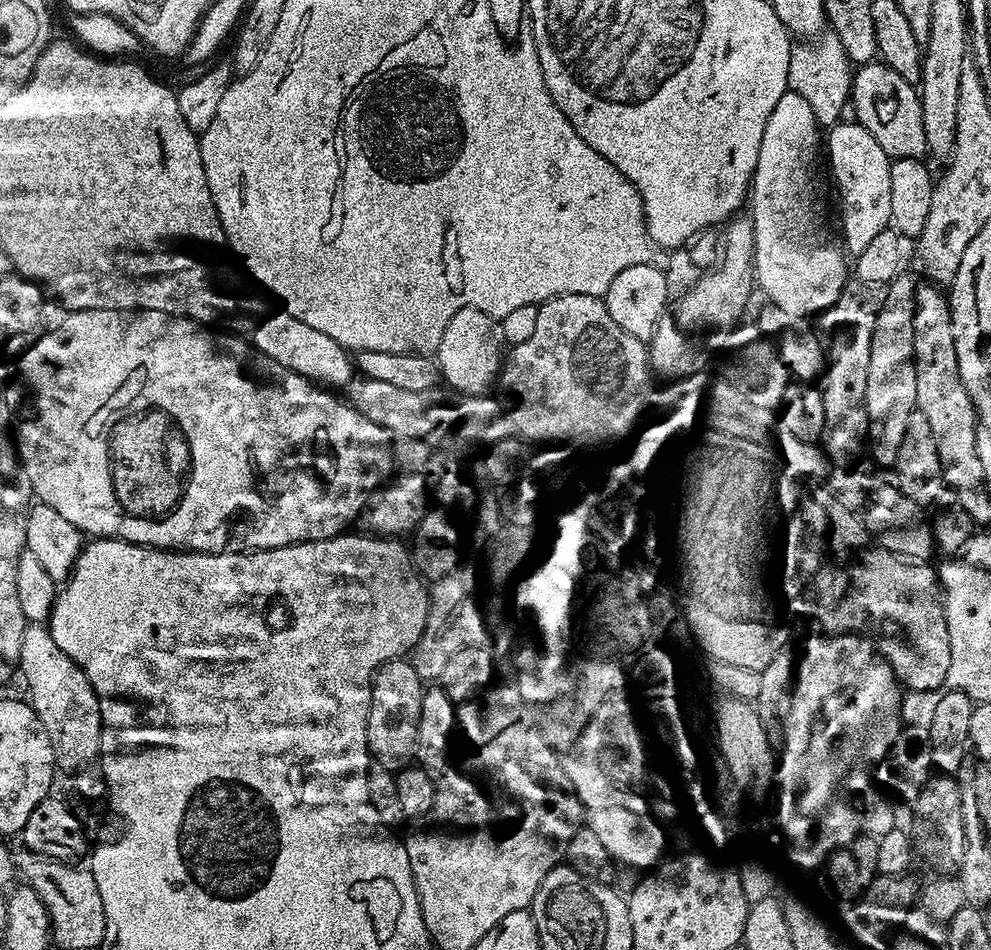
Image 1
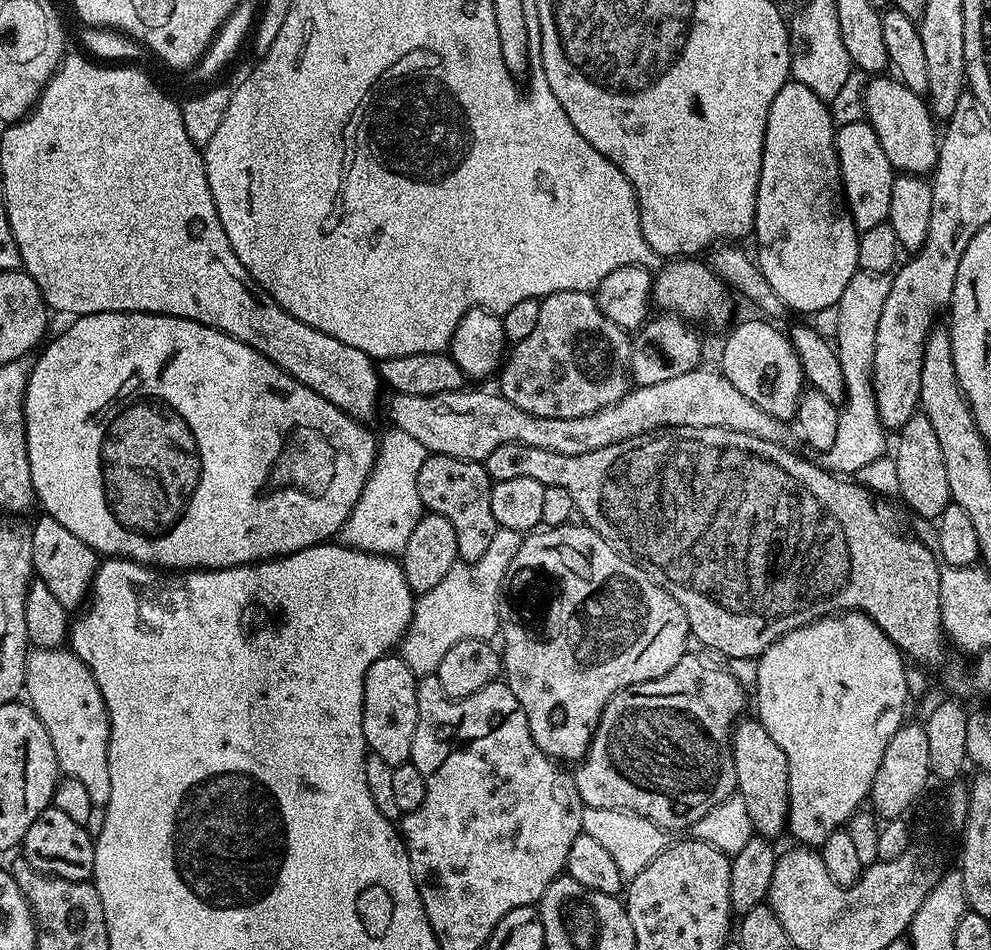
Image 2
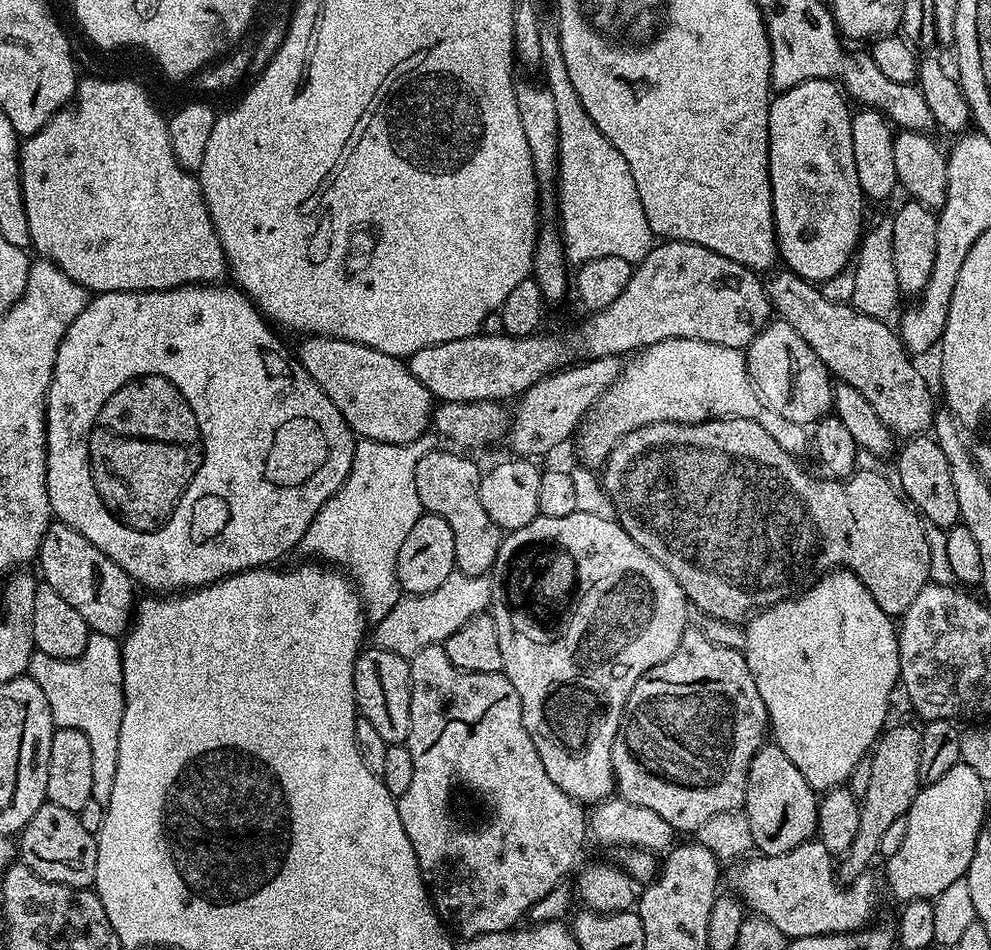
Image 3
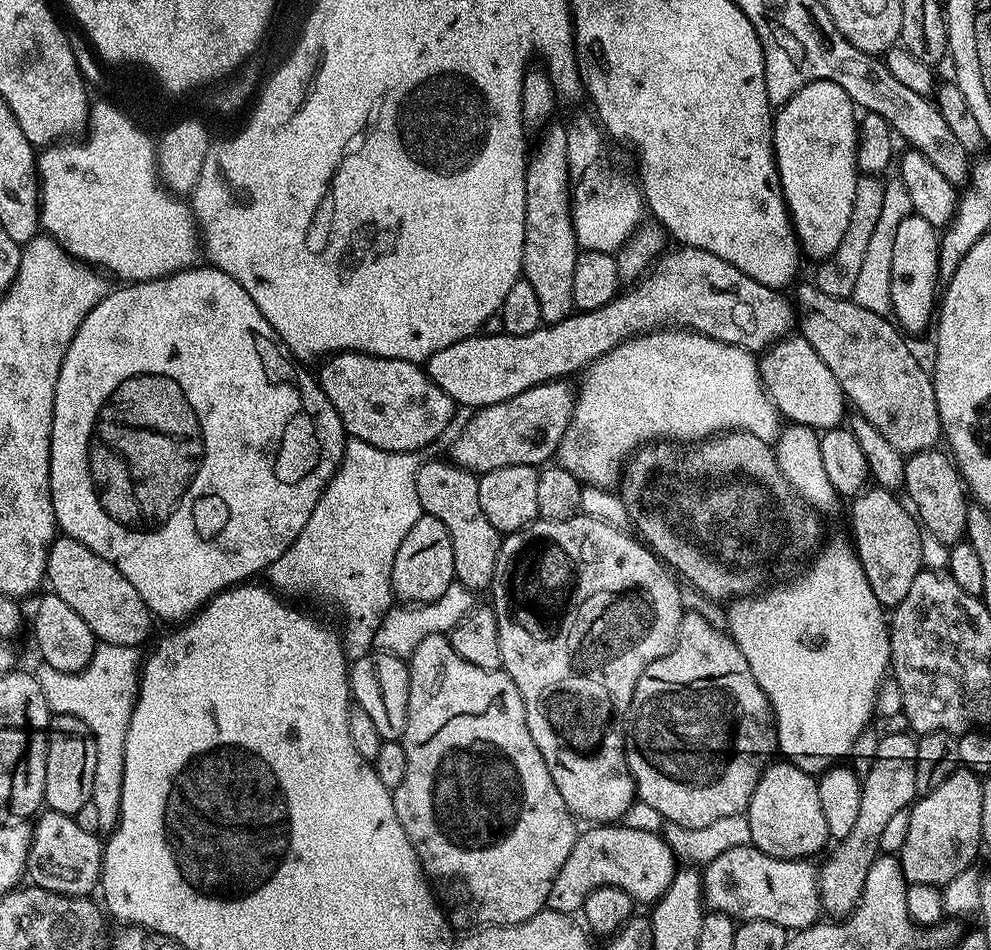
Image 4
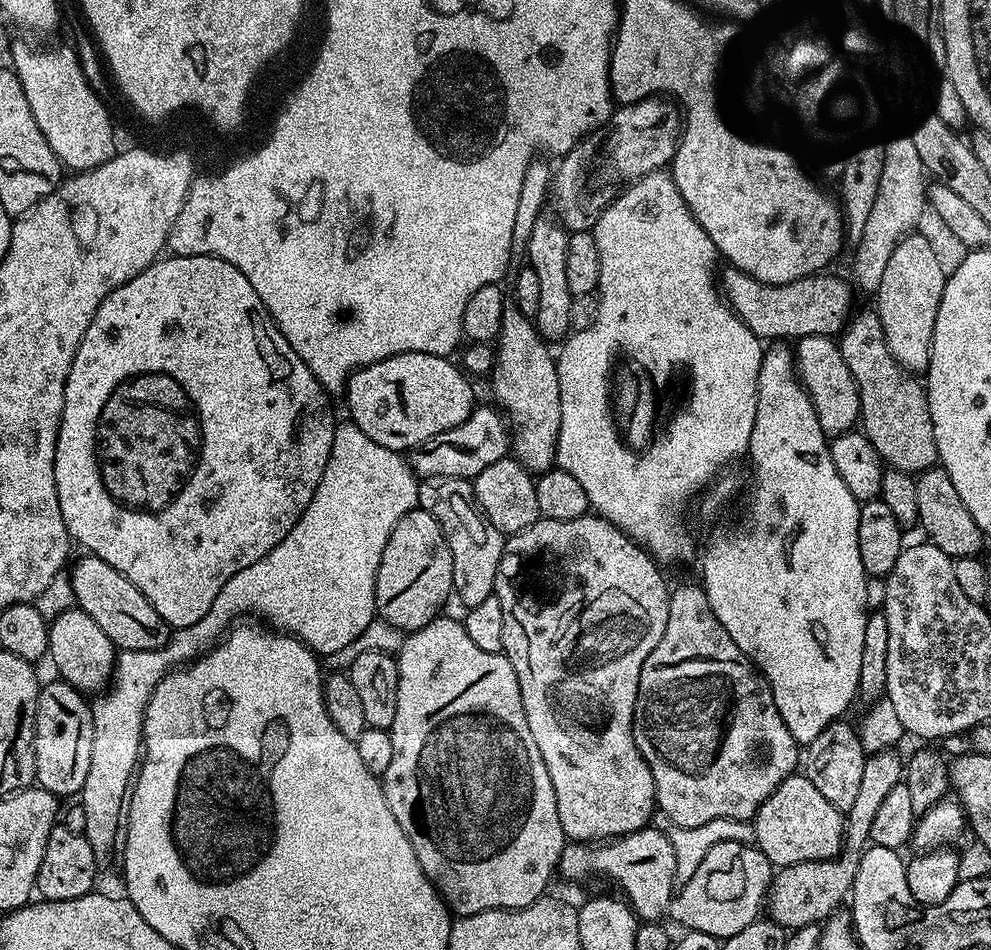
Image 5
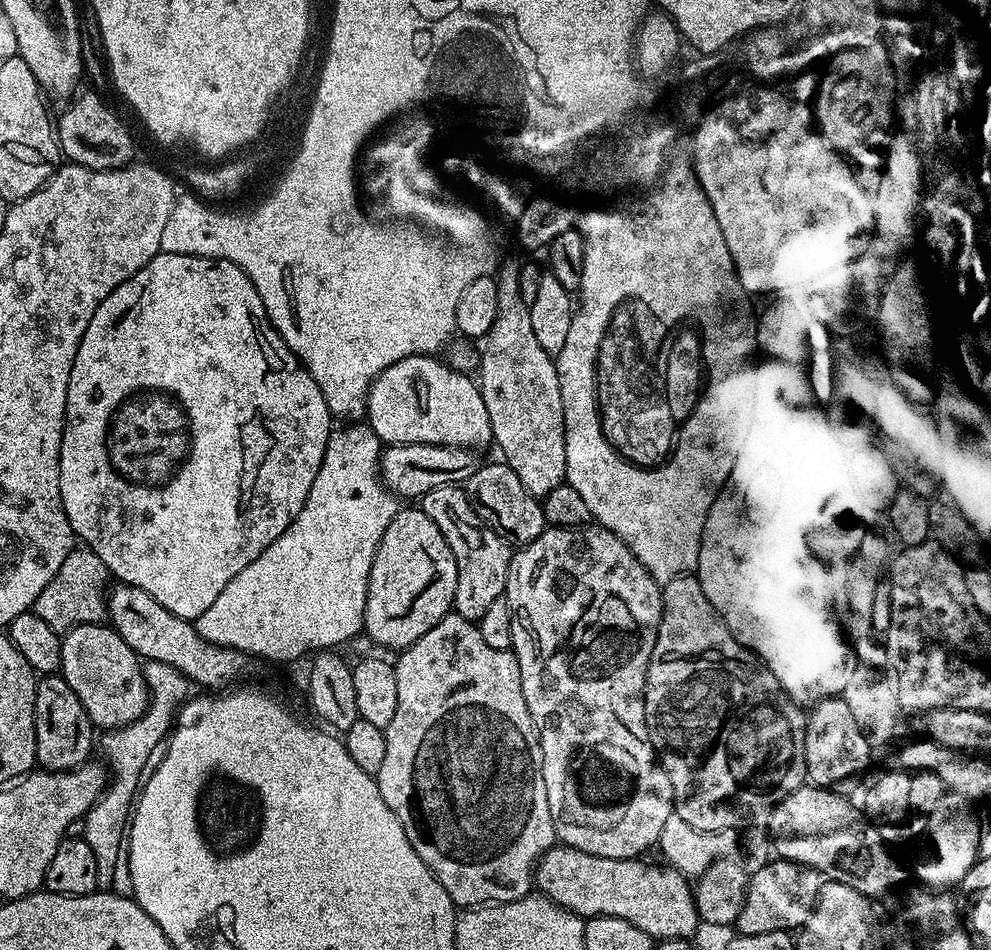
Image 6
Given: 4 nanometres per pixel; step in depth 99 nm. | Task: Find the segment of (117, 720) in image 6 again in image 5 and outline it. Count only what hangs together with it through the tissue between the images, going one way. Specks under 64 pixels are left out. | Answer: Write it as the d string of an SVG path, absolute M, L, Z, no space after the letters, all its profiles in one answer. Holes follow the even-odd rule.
M75 606L58 614L48 625L50 661L52 660L53 666L60 671L57 672L59 679L65 680L74 688L79 688L81 693L99 693L111 681L117 655L116 645L110 642L110 638L106 638L106 634L102 634L102 626L98 626L98 622L90 618L90 614L81 612Z

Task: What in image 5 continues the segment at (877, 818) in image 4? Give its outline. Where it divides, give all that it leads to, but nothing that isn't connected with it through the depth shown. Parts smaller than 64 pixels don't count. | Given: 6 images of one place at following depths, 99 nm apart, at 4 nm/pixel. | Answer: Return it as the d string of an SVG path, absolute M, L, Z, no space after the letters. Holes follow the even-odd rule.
M892 750L874 752L865 759L862 786L858 786L854 807L846 814L846 833L839 856L830 860L790 864L775 873L766 902L767 915L775 924L785 930L804 928L808 924L819 925L843 905L840 904L843 900L845 903L849 899L852 883L859 873L860 853L870 844L874 817L878 815L882 802L886 802L890 790L894 790L894 786L901 784L904 778L906 764L903 759L899 760L896 754Z

